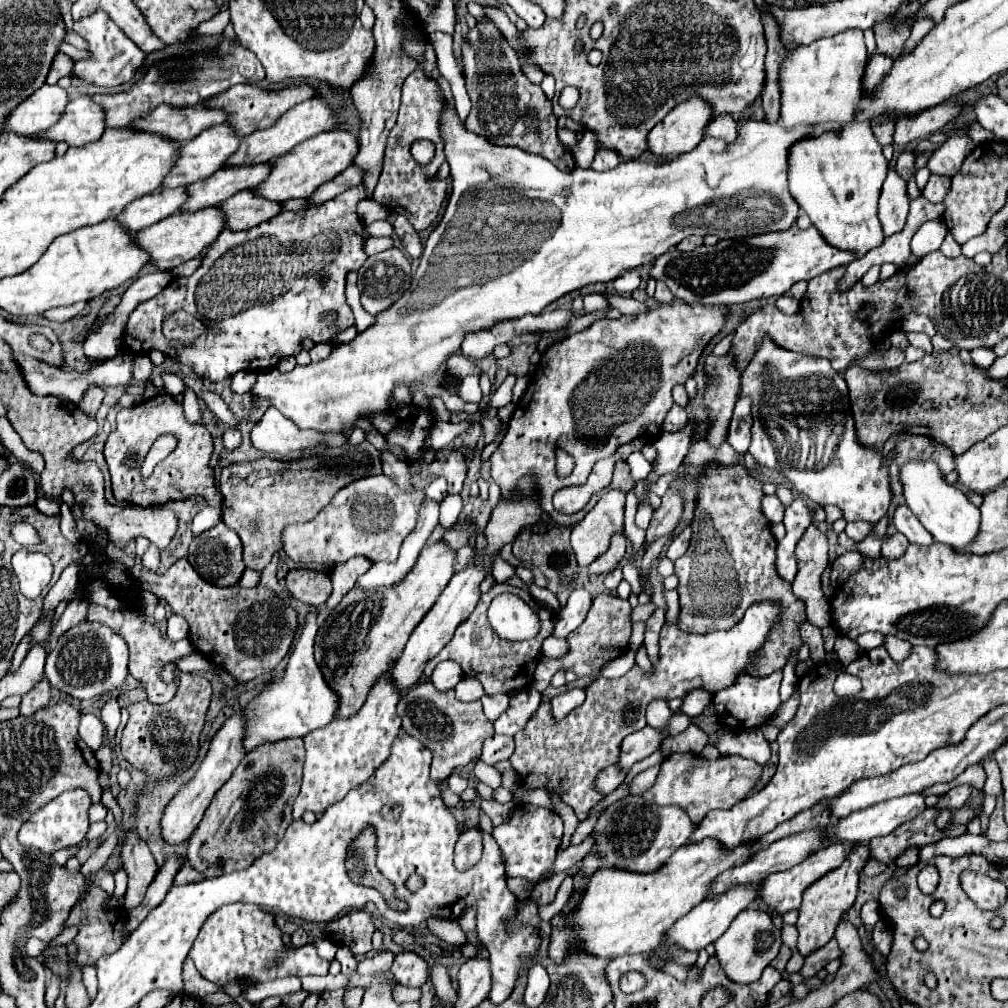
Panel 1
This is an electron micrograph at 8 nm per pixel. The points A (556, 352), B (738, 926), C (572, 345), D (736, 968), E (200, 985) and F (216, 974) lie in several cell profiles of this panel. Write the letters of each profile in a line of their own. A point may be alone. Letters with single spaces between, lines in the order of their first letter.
A C
B D
E
F

